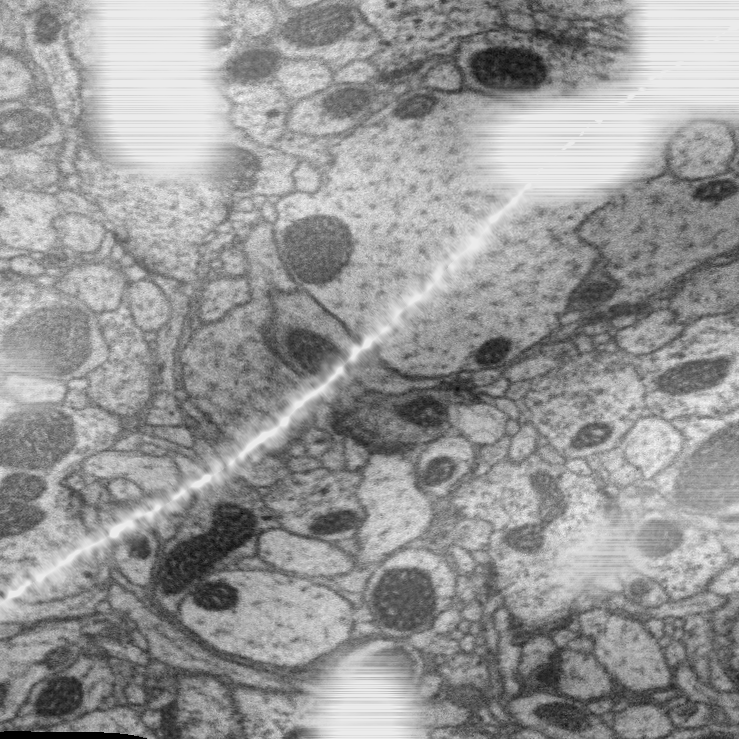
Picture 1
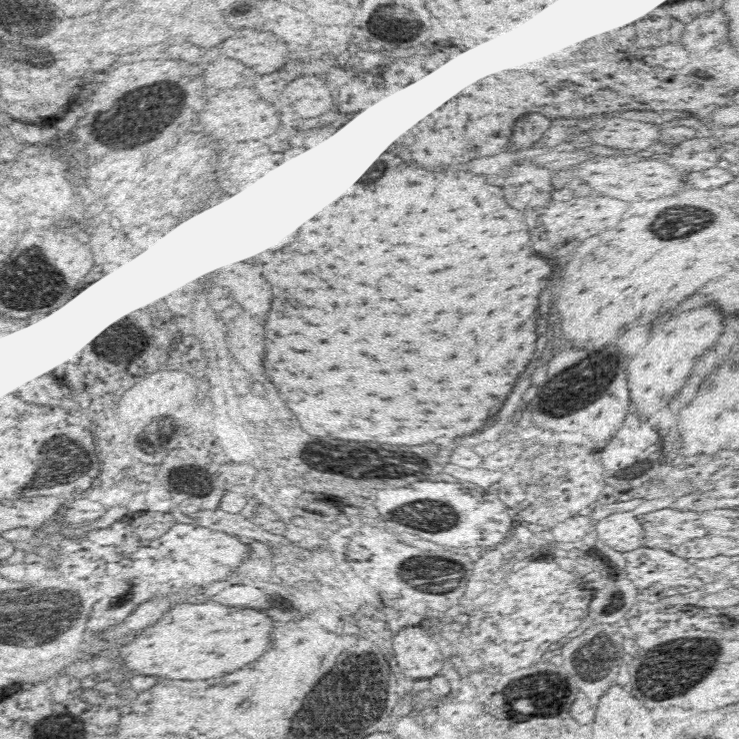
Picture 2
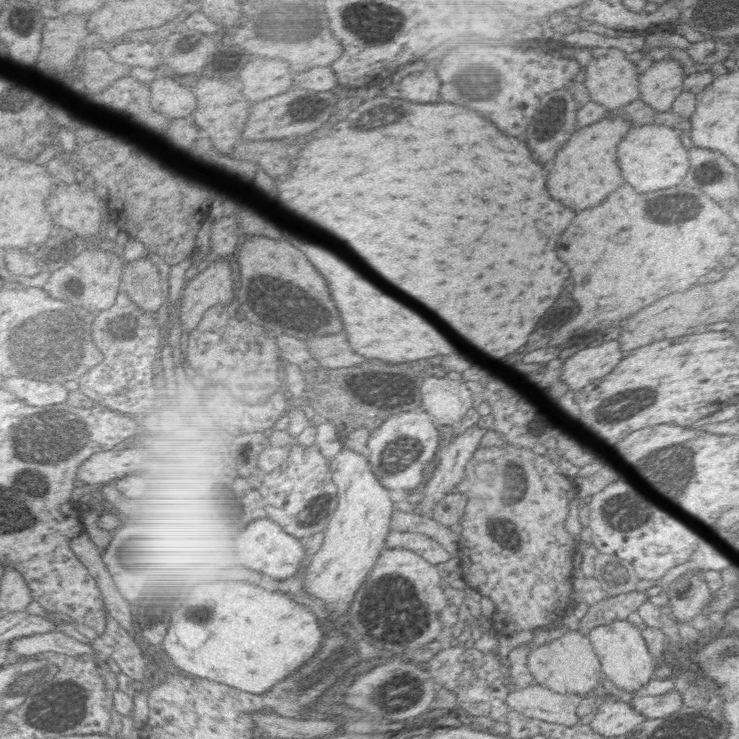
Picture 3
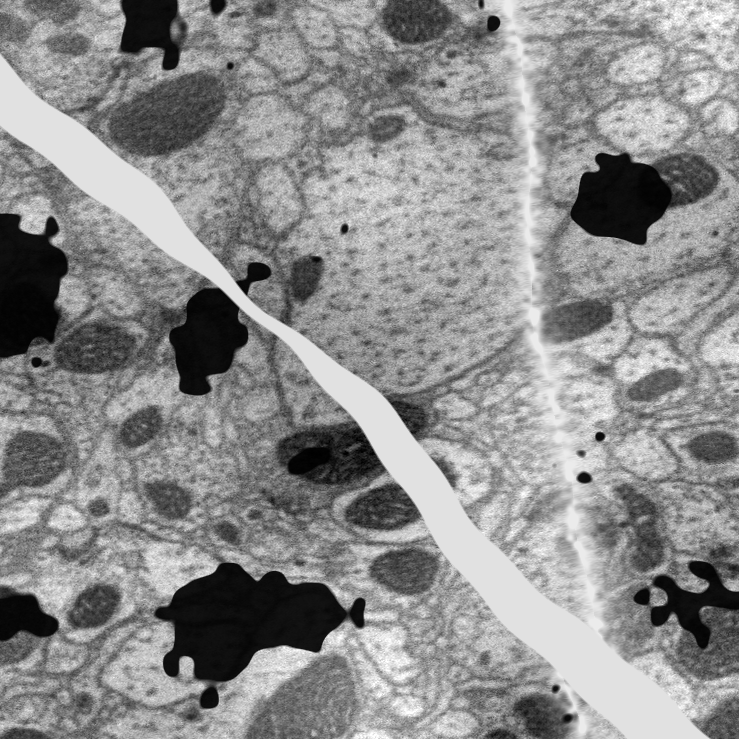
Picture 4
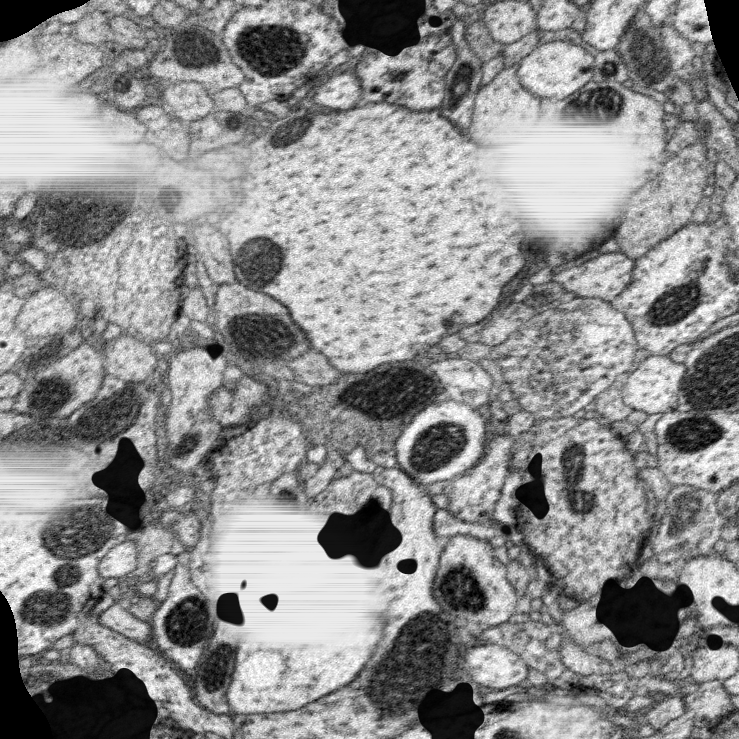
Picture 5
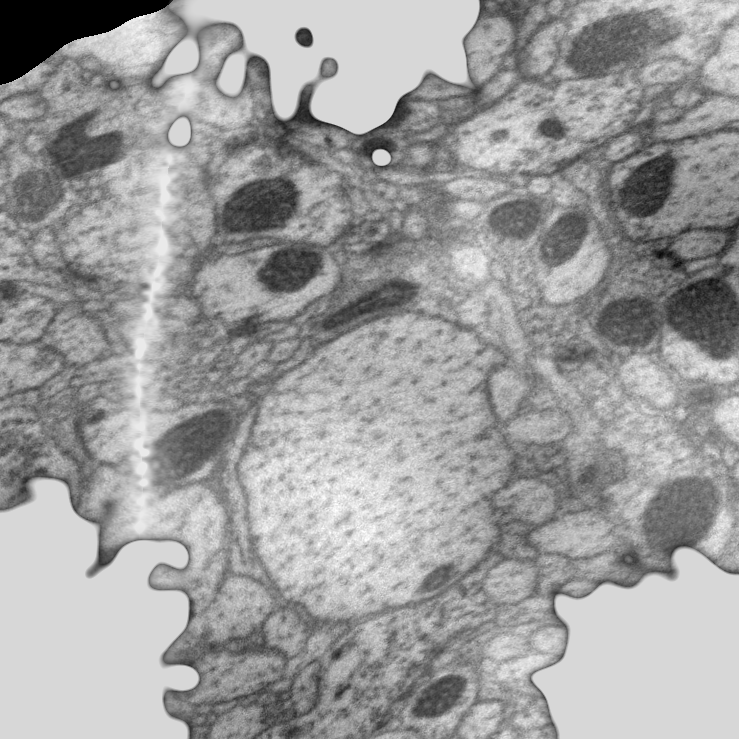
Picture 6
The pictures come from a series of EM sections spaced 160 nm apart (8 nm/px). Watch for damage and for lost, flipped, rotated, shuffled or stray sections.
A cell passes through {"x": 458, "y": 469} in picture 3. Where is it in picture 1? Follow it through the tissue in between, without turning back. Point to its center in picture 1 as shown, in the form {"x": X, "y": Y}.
{"x": 522, "y": 446}

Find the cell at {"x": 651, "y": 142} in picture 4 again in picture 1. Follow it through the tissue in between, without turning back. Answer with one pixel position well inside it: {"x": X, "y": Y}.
{"x": 704, "y": 149}

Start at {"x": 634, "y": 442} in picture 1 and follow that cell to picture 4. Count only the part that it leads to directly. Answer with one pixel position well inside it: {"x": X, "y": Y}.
{"x": 643, "y": 451}

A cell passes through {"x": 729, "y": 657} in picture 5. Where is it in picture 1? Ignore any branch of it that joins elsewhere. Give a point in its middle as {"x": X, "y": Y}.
{"x": 649, "y": 721}

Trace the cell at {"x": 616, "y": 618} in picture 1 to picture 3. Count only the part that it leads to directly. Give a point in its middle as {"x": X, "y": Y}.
{"x": 622, "y": 654}

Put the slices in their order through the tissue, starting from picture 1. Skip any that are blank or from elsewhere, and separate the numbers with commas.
1, 3, 5, 4, 2, 6

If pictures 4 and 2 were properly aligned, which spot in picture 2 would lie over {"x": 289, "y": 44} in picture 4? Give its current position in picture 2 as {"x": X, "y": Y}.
{"x": 263, "y": 43}

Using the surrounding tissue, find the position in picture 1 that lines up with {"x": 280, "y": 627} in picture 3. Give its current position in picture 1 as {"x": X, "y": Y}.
{"x": 299, "y": 609}

